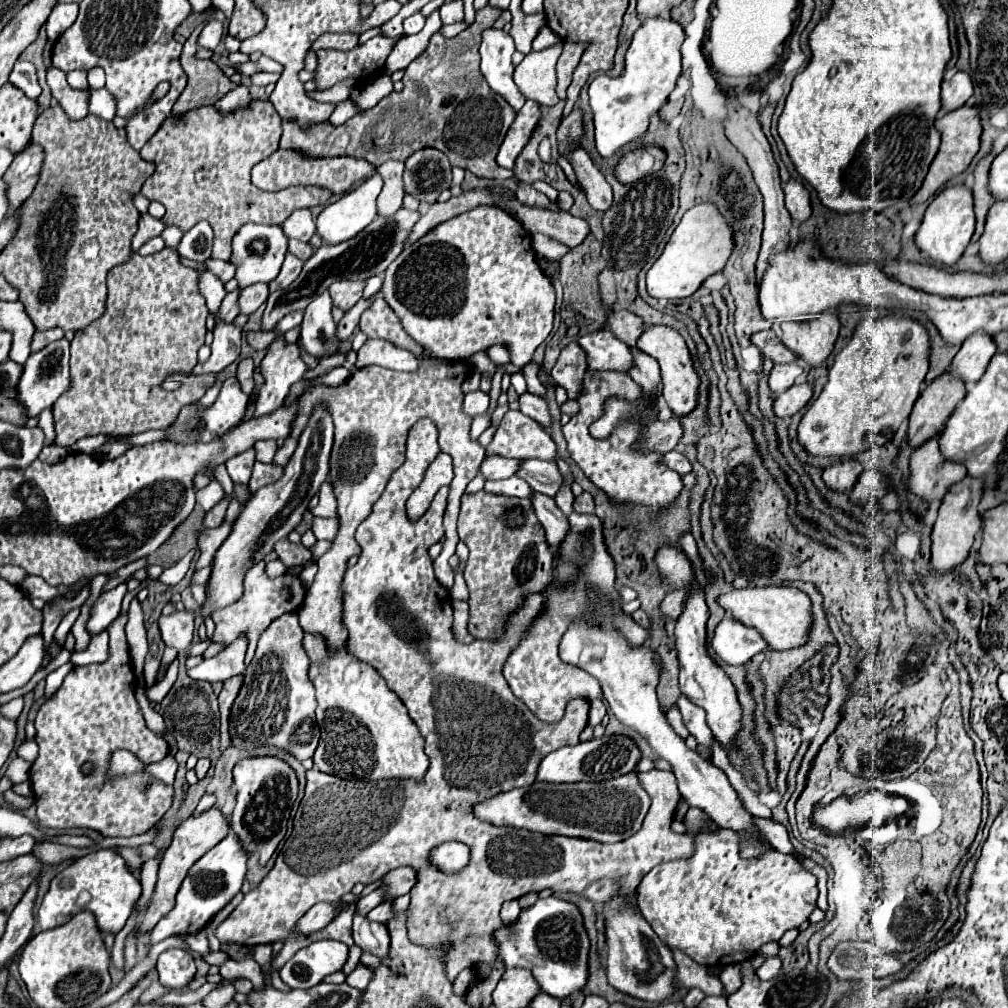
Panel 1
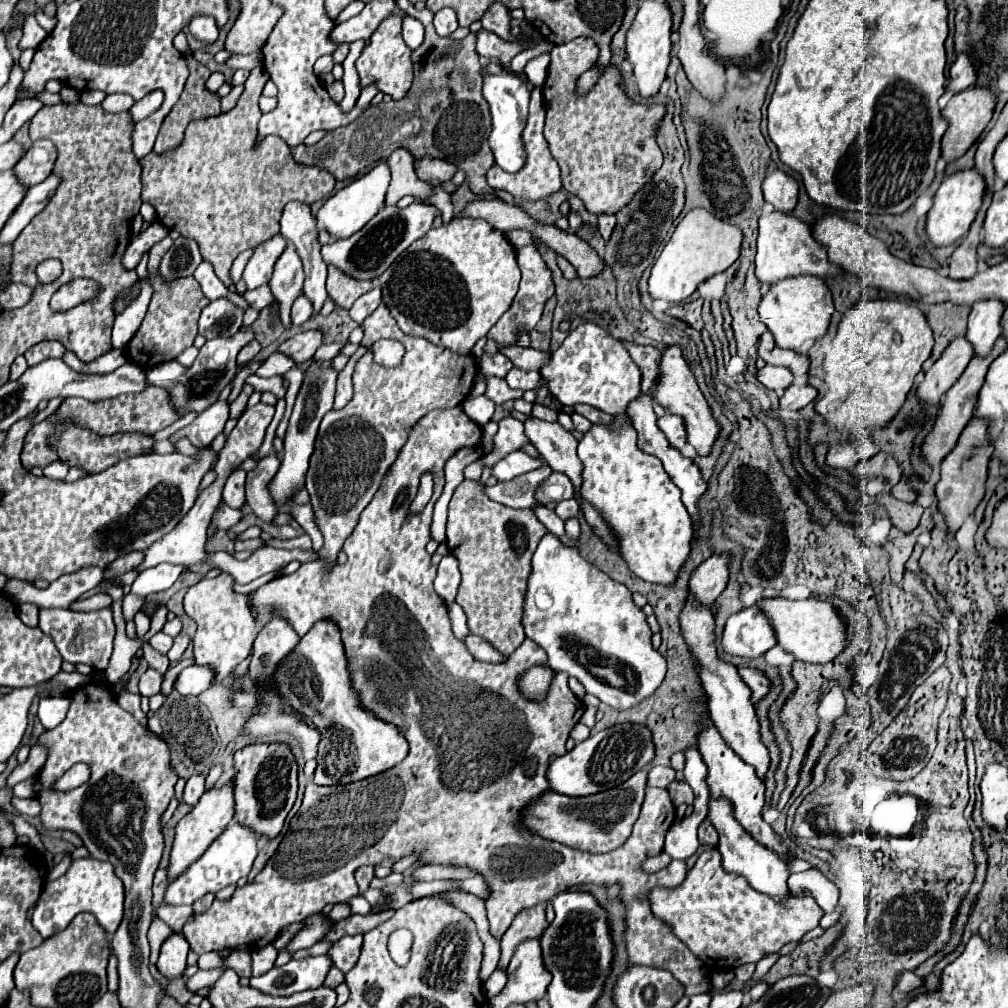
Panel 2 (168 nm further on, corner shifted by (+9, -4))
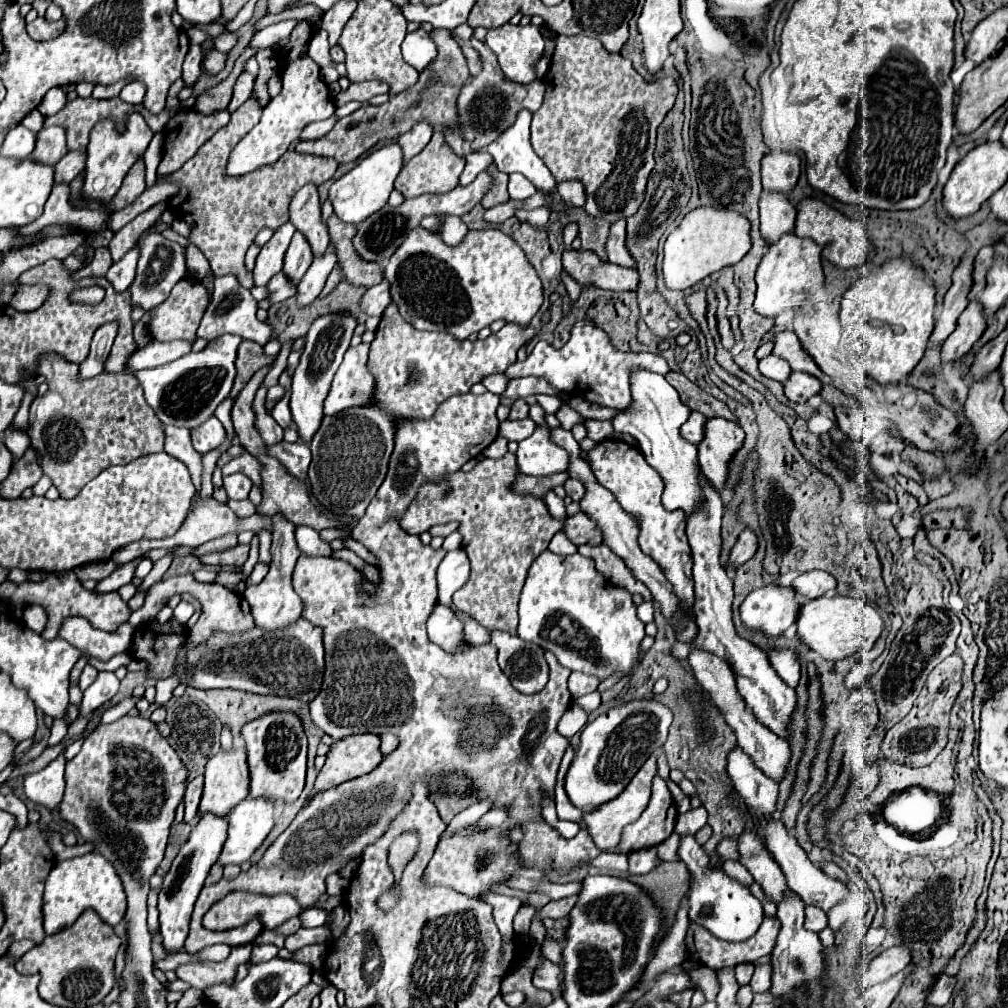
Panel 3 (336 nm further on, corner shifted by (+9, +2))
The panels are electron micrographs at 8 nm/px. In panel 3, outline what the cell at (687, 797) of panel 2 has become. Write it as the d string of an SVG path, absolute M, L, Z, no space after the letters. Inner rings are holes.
M697 807L697 809L691 809L685 815L679 815L679 819L675 823L675 833L679 837L683 837L683 835L695 835L705 825L707 825L707 813L705 813L703 807Z

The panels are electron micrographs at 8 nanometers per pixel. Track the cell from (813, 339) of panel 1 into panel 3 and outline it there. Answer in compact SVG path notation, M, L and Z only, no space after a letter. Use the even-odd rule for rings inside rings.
M785 233L775 243L767 247L767 253L761 257L761 263L755 271L757 281L757 299L755 309L765 317L777 317L787 307L795 309L811 297L811 289L823 287L821 271L821 249L813 239L801 239L795 233Z

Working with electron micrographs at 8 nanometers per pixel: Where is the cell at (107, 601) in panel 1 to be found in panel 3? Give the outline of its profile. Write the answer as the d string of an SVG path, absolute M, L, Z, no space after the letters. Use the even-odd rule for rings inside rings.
M69 617L65 619L59 637L69 641L71 645L77 645L85 651L85 657L81 657L81 665L87 665L87 657L99 657L99 659L109 659L121 651L129 651L131 637L133 637L133 627L131 625L121 625L117 633L105 633L99 629L93 629L89 621L83 617Z

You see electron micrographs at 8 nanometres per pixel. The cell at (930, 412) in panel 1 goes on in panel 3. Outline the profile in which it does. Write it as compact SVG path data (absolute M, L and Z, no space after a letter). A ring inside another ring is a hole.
M973 299L969 301L967 309L961 313L957 329L941 345L943 361L953 363L961 359L965 353L969 353L985 329L987 329L987 319L983 315L983 307L977 299Z

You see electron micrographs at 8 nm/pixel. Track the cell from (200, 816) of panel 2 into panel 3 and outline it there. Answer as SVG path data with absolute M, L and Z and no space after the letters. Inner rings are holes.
M245 747L219 751L217 755L213 755L207 761L205 789L199 813L205 813L205 809L213 813L229 813L247 795L249 765Z

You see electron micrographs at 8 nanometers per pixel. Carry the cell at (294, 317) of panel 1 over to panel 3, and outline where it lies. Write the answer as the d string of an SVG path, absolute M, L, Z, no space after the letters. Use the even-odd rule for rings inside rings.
M333 245L327 247L327 251L323 255L315 255L311 267L307 269L307 273L303 275L303 279L299 281L299 289L297 289L297 301L299 305L309 305L311 301L315 301L331 273L331 269L337 263L337 255Z

